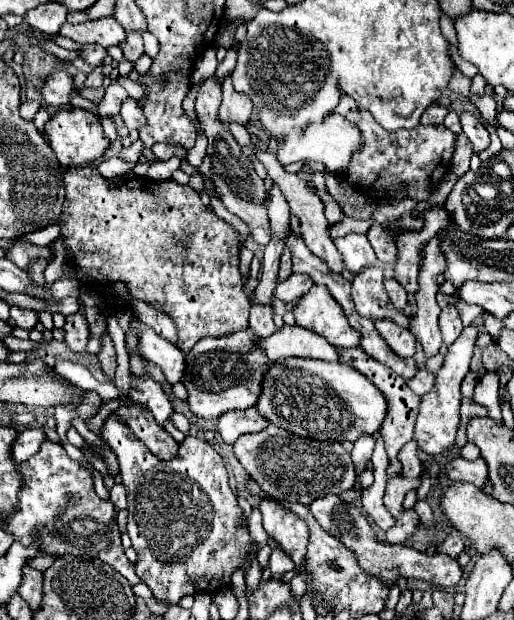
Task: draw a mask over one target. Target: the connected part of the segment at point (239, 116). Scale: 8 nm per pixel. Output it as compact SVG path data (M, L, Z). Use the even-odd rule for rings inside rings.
M226 76L224 78L224 98L220 104L220 112L218 118L222 124L240 124L246 126L250 122L250 114L252 114L252 102L246 94L240 94L234 90L232 86L232 78Z

